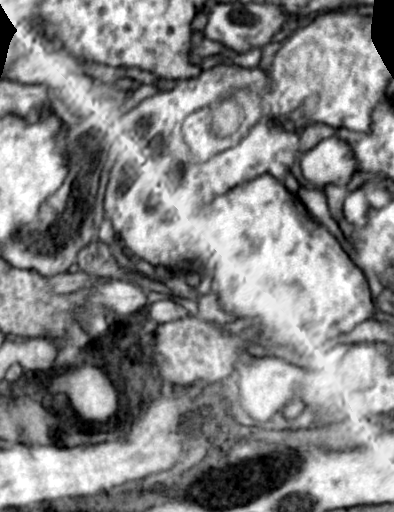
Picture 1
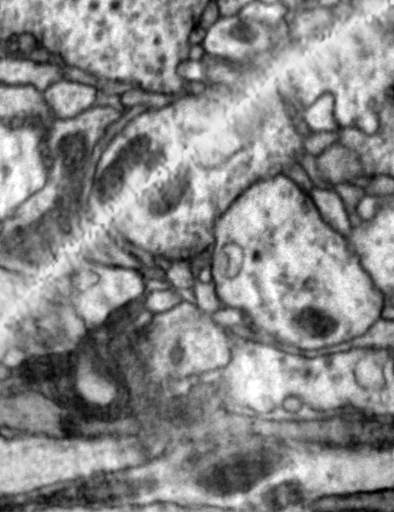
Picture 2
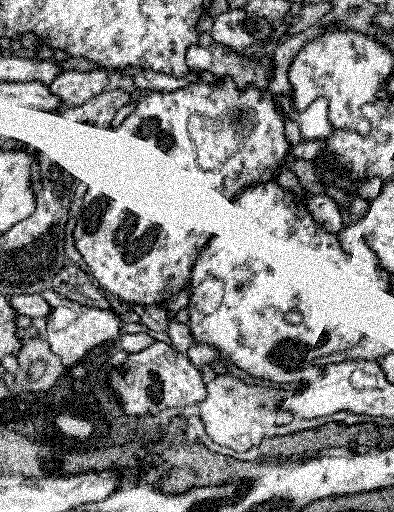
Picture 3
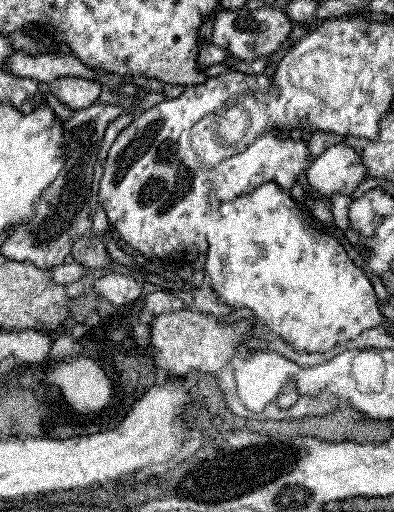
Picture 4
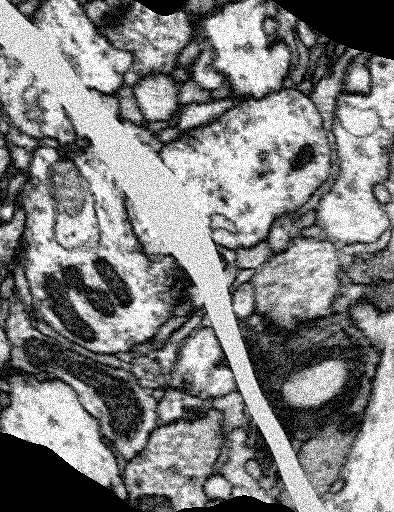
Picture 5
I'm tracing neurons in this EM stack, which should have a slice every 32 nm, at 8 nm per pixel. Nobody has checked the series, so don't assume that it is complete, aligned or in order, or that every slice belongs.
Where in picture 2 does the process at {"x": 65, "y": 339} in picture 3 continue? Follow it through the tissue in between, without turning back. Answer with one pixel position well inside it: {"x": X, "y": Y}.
{"x": 118, "y": 287}

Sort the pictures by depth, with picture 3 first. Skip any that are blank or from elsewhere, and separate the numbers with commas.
3, 2, 5, 1, 4

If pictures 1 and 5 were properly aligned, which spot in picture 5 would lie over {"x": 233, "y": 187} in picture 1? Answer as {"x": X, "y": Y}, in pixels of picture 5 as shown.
{"x": 127, "y": 214}

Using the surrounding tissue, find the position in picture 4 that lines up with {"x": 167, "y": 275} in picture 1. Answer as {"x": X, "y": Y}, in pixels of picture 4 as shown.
{"x": 161, "y": 268}

